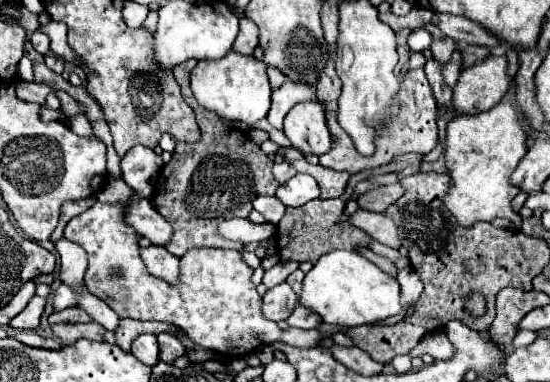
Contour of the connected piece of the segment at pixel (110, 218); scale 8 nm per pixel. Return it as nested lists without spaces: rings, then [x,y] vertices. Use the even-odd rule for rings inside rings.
[[[95,201],[83,215],[71,219],[65,227],[65,237],[79,243],[89,257],[85,271],[85,287],[89,293],[105,301],[119,317],[139,321],[167,321],[179,325],[195,343],[213,349],[225,357],[243,357],[271,341],[283,341],[295,347],[315,347],[321,341],[317,329],[279,329],[275,321],[263,319],[261,297],[251,283],[253,269],[247,267],[239,251],[199,247],[187,251],[180,258],[180,287],[173,287],[163,279],[155,279],[141,255],[139,235],[125,221],[127,203],[101,203]]]

